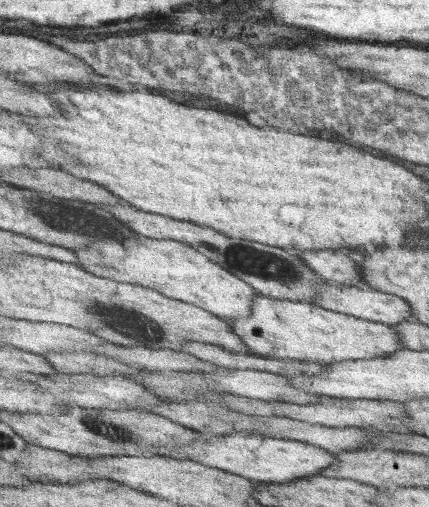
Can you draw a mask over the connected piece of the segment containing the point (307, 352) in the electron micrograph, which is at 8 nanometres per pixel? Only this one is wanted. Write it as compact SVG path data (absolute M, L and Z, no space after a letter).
M256 295L252 316L229 321L251 354L299 362L346 362L390 356L404 349L401 335L384 323L330 311L312 303Z

